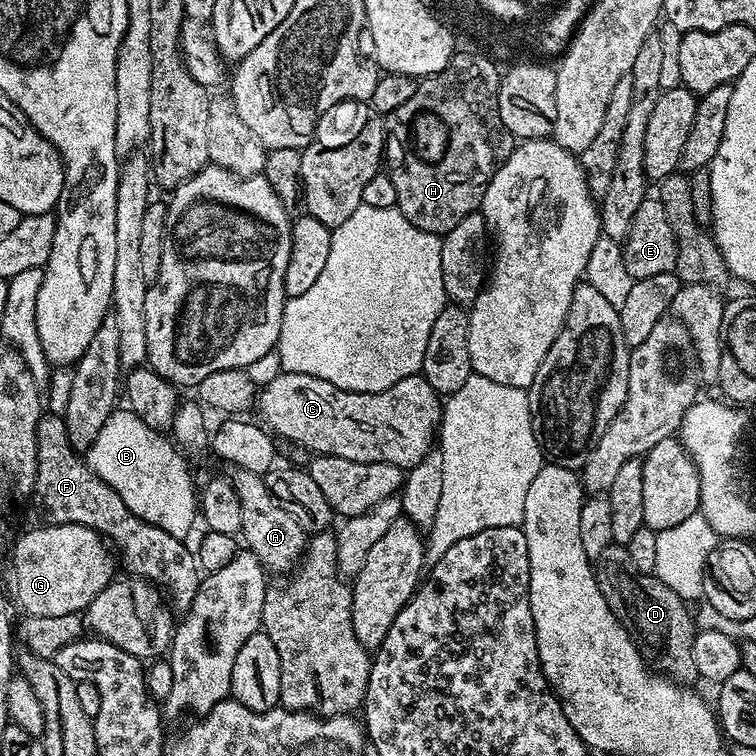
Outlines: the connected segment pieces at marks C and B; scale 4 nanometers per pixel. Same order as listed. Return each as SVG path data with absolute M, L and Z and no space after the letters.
M282 371L272 382L259 389L259 406L260 416L265 420L263 423L273 433L278 432L286 439L310 448L311 453L350 458L350 462L386 462L407 470L422 462L437 439L442 396L420 374L402 378L402 382L394 382L394 386L381 392L351 392L310 374Z
M117 410L108 419L106 426L102 426L98 438L88 448L86 463L97 476L102 477L116 491L118 498L122 498L122 502L126 502L128 509L139 520L149 522L176 520L175 535L184 538L191 530L192 523L195 520L197 523L198 520L198 488L192 485L192 476L188 473L187 466L184 465L183 458L185 459L185 457L175 448L176 453L160 436L163 435L157 429L146 426L146 422L133 416L131 411Z

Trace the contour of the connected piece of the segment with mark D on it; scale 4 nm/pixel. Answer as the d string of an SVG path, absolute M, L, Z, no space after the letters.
M613 542L606 546L606 550L602 550L602 554L595 559L594 571L610 610L628 632L629 638L636 644L636 649L645 661L656 660L654 668L657 673L685 686L691 685L691 680L697 679L694 666L694 638L698 629L685 600L674 594L670 586L663 584L659 576L638 570L638 566L630 562L630 554L623 544Z

